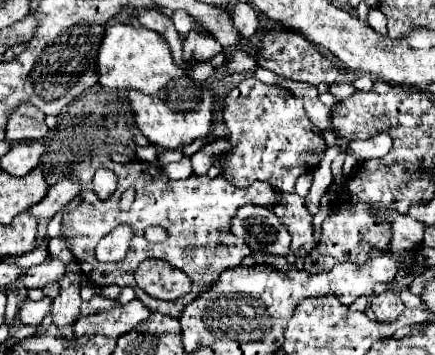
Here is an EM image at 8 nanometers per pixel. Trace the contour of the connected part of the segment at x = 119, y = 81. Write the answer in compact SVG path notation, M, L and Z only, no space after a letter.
M108 23L102 47L98 51L96 67L100 71L100 85L108 89L138 89L146 95L154 95L168 81L186 75L194 61L184 61L182 65L174 63L170 43L148 27L134 27L130 23Z

